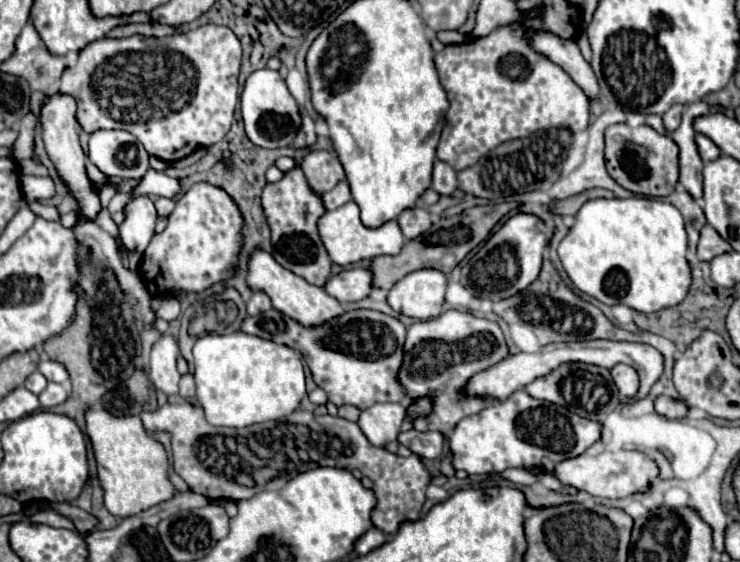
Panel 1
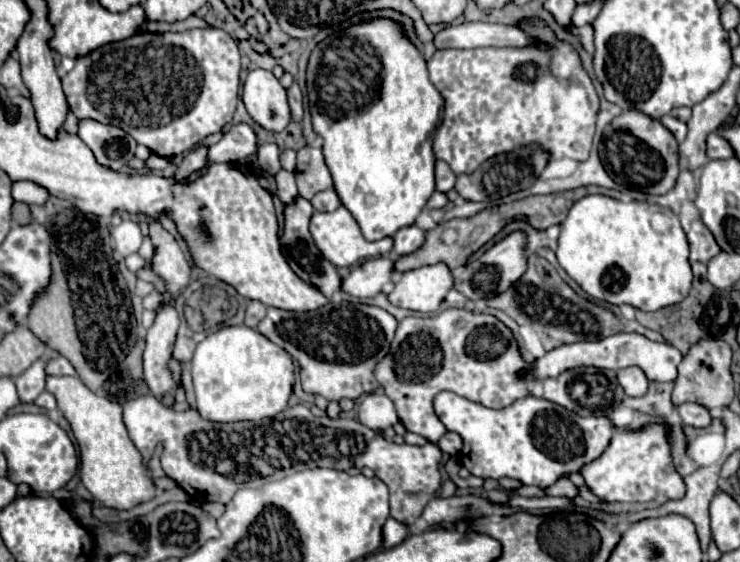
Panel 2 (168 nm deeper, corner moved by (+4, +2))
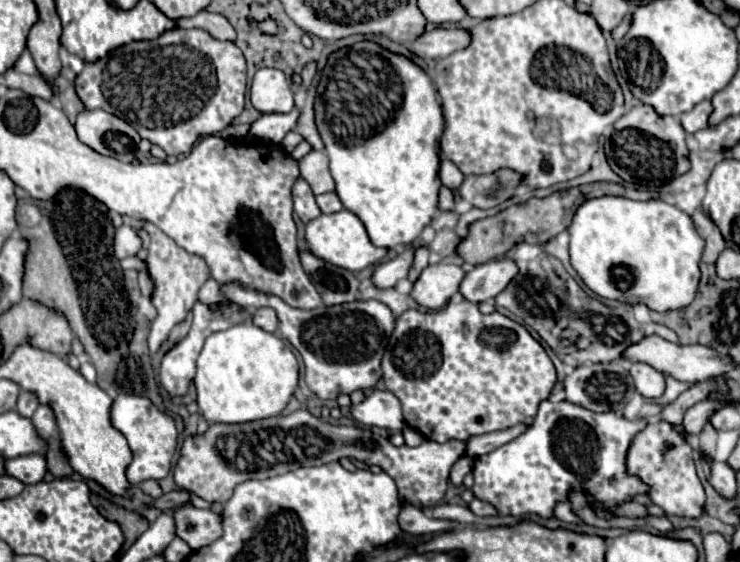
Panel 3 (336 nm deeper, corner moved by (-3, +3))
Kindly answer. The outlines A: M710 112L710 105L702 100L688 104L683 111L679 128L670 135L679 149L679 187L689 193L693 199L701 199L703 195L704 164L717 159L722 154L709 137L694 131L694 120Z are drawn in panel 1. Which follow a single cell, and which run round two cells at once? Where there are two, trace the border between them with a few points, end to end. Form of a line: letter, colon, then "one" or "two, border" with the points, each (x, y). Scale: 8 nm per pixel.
A: two, border (696, 133), (693, 140), (696, 144), (698, 155), (704, 163)

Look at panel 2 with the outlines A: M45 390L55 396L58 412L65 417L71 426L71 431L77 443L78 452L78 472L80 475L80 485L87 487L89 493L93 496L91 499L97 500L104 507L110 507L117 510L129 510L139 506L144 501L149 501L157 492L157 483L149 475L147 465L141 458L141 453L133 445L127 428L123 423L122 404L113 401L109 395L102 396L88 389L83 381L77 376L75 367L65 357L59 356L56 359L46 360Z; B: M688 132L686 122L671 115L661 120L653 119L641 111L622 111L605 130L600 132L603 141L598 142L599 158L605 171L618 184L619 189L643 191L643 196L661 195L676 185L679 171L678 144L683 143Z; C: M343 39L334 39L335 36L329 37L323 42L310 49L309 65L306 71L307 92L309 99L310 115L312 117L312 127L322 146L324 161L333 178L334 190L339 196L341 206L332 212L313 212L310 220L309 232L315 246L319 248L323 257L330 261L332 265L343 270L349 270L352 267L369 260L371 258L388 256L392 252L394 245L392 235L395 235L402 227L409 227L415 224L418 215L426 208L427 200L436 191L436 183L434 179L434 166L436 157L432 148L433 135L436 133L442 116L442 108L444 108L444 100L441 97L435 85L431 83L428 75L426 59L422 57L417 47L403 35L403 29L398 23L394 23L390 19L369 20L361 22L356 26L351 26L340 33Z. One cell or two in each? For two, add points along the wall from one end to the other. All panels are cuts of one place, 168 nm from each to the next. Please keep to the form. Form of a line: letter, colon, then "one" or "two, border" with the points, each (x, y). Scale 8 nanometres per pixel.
A: two, border (46, 374), (61, 374), (76, 376)
B: two, border (661, 120), (660, 122), (674, 136), (678, 143)
C: two, border (341, 206), (353, 217), (361, 233), (368, 240), (379, 240), (385, 236), (391, 237)

